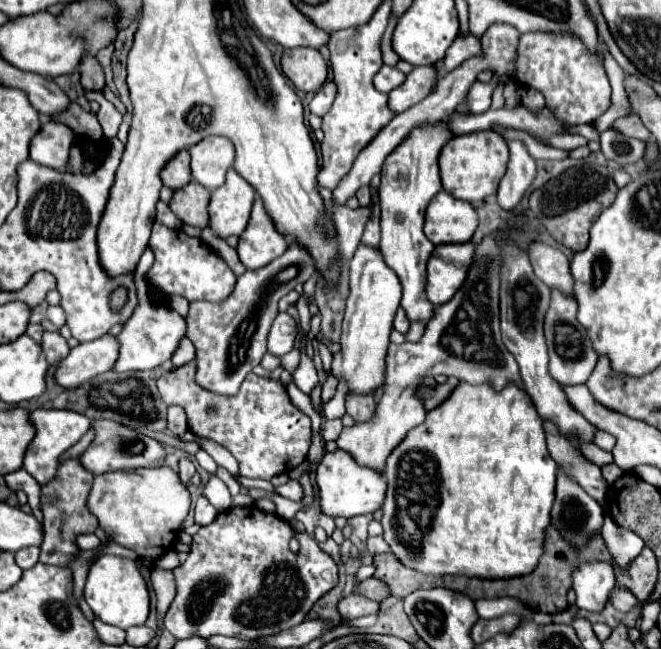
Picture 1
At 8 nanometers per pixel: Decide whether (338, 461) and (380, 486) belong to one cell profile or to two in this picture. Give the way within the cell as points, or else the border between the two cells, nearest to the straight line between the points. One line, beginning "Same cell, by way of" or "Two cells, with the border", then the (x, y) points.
Same cell, by way of (359, 474)

